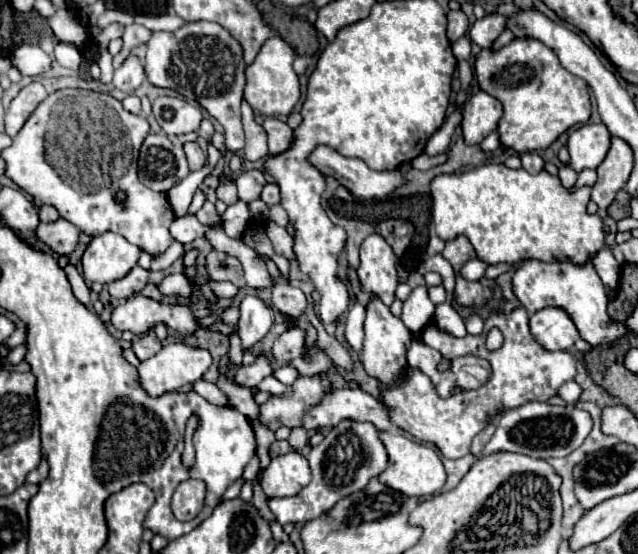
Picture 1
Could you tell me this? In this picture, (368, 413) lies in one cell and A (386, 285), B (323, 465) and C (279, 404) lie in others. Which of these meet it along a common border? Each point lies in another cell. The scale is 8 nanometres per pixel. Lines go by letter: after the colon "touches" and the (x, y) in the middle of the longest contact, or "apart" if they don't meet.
A: apart
B: touches (355, 420)
C: touches (314, 406)

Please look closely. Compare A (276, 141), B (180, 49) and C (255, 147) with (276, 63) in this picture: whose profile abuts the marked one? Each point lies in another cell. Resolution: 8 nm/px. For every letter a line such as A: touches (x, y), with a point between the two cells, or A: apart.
A: touches (275, 117)
B: touches (244, 81)
C: touches (249, 105)

